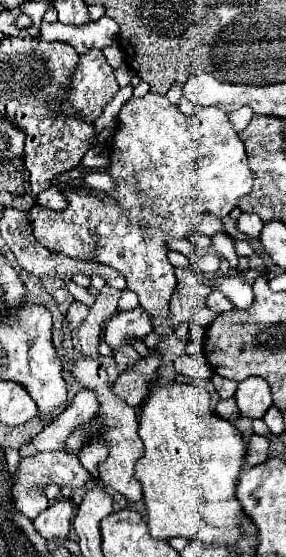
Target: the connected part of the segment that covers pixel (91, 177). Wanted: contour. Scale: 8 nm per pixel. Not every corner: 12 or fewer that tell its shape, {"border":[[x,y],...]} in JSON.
{"border":[[84,170],[82,182],[88,188],[114,192],[116,180],[108,172]]}

